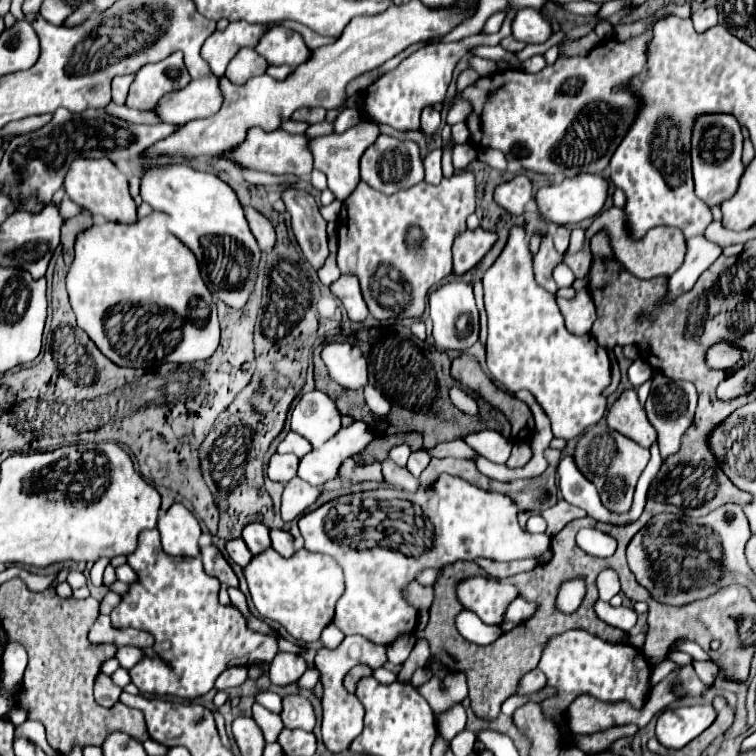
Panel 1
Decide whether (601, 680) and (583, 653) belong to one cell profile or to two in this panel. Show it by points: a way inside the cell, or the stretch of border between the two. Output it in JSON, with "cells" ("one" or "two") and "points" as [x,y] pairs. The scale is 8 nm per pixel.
{"cells":"one","points":[[590,666]]}

